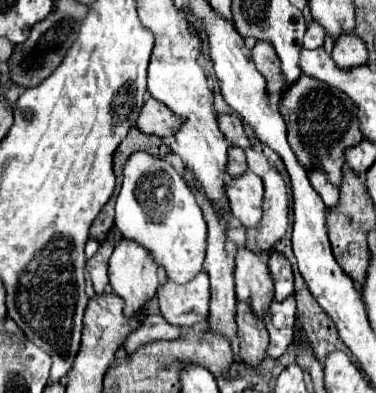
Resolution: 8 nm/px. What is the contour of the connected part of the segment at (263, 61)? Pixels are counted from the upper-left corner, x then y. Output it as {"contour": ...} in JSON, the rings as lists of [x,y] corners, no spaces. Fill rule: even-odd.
{"contour":[[[258,41],[254,45],[254,49],[252,49],[252,59],[256,63],[256,69],[266,79],[266,93],[268,93],[268,97],[272,97],[272,99],[280,97],[280,89],[284,85],[284,79],[280,79],[282,77],[280,61],[278,61],[278,55],[272,49],[272,45],[266,43],[266,41]]]}

